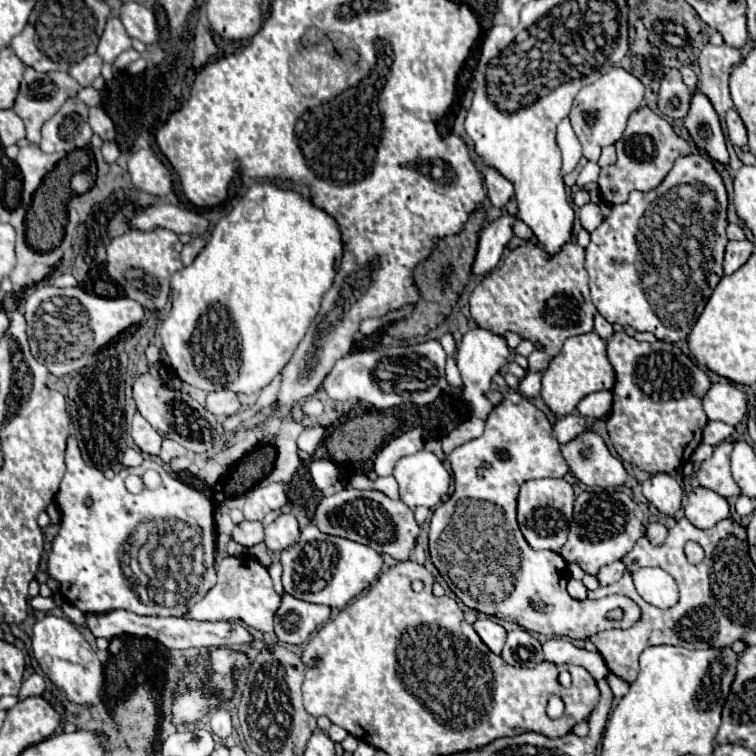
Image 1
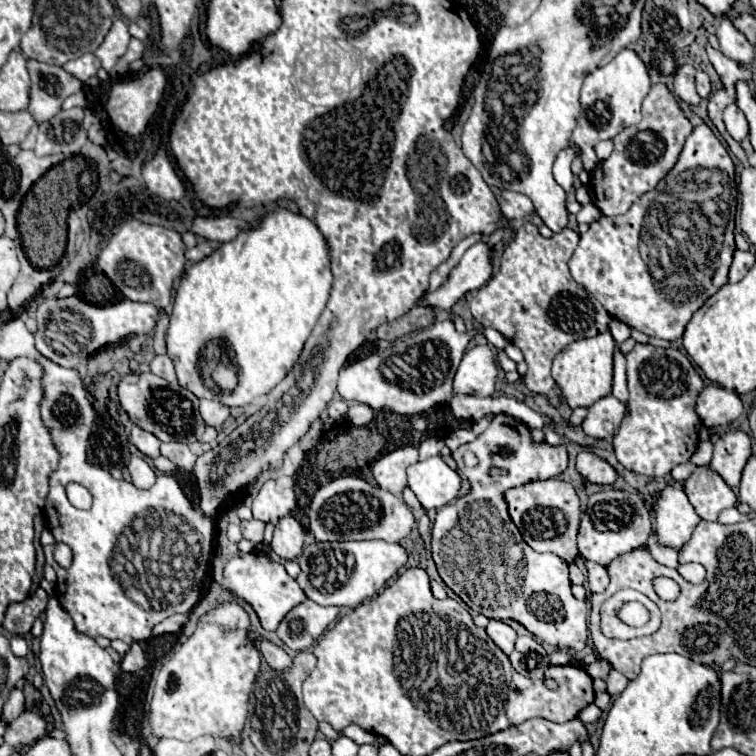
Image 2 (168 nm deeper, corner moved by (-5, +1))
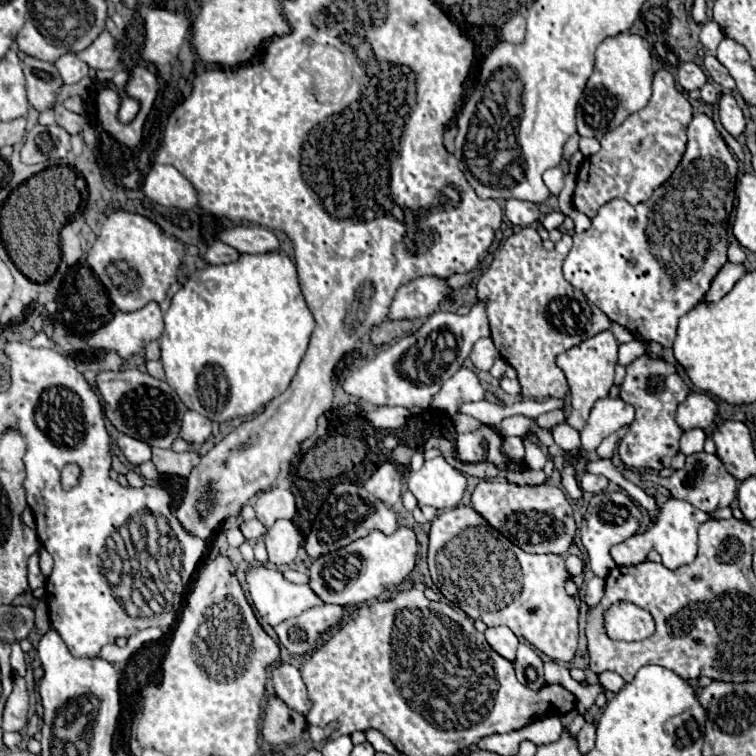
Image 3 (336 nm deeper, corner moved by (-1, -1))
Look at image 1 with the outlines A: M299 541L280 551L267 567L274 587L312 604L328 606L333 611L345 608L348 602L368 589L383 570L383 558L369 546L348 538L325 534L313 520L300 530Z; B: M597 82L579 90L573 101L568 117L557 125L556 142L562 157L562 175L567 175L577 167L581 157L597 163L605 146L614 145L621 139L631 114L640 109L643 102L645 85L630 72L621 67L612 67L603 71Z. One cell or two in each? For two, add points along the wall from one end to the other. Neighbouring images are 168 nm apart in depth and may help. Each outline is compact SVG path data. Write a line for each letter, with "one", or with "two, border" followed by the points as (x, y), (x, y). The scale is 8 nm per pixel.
A: two, border (278, 557), (281, 565), (281, 588)
B: two, border (568, 117), (572, 130), (581, 146), (581, 153), (584, 156)

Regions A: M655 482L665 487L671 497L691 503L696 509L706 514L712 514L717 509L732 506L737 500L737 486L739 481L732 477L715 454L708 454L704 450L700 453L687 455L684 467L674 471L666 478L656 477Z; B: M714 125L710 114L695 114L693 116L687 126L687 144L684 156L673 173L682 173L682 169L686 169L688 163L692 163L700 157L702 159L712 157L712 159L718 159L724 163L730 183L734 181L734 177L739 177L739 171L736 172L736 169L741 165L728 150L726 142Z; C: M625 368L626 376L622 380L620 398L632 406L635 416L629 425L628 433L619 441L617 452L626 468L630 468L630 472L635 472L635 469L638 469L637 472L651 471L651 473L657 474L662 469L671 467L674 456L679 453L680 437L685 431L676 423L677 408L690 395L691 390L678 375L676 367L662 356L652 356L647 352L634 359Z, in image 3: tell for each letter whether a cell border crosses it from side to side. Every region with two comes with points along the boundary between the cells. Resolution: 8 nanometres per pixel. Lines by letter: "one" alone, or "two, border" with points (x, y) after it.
A: one
B: one
C: one

